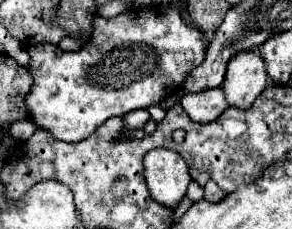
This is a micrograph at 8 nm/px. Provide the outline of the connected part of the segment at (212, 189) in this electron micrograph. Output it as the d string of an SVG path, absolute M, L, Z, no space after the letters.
M209 181L209 183L205 185L205 199L207 199L207 201L217 203L217 201L221 201L225 195L227 195L227 193L225 193L217 183L213 183L213 181Z

